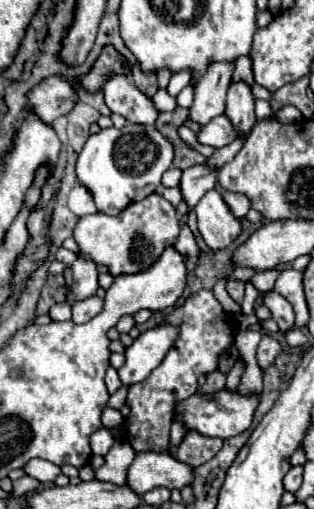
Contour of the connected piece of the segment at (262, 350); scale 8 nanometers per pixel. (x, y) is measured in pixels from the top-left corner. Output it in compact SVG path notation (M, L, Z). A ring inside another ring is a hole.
M264 334L256 351L256 358L260 370L264 372L270 364L274 364L274 360L276 360L276 356L280 352L282 352L282 346L270 334Z

